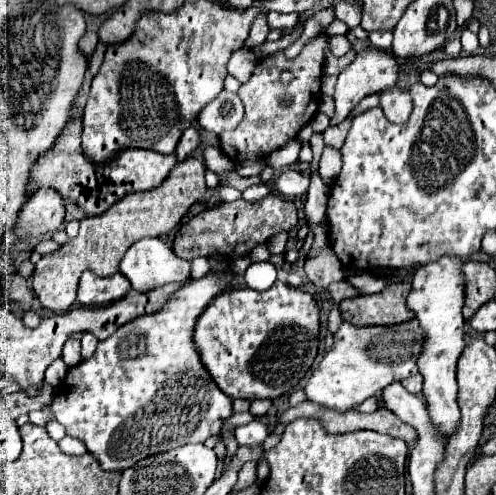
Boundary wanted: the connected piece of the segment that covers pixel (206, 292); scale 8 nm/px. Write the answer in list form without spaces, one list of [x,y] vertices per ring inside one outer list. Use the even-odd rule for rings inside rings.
[[[215,275],[191,281],[173,293],[157,313],[135,317],[109,335],[107,341],[99,341],[95,355],[69,369],[61,385],[55,389],[55,399],[51,403],[55,419],[65,427],[67,435],[81,439],[87,445],[105,471],[123,471],[143,457],[187,443],[203,443],[207,437],[219,435],[223,421],[231,415],[231,399],[205,371],[193,349],[191,333],[197,315],[201,315],[211,299],[223,293],[225,287],[229,287],[229,279],[217,279]]]

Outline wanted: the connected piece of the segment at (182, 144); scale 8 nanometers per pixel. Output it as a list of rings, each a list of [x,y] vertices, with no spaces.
[[[189,127],[185,129],[185,133],[181,135],[179,143],[177,143],[177,149],[175,149],[175,155],[177,155],[177,161],[183,161],[187,155],[191,155],[191,151],[199,145],[199,133],[195,127]]]

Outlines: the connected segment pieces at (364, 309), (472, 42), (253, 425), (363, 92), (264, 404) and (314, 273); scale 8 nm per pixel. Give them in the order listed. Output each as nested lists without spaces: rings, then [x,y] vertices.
[[[391,283],[381,293],[359,295],[339,303],[341,315],[353,325],[393,325],[413,319],[413,311],[405,307],[409,283]]]
[[[463,27],[461,41],[463,41],[463,51],[467,51],[467,53],[473,53],[473,51],[479,47],[479,39],[477,39],[477,35],[471,33],[467,27]]]
[[[253,419],[251,423],[241,425],[241,427],[235,429],[235,439],[243,447],[251,447],[251,449],[261,447],[267,437],[269,437],[269,431],[259,419]]]
[[[367,47],[365,51],[359,51],[355,61],[339,73],[339,79],[337,79],[337,85],[335,85],[335,95],[333,95],[337,113],[331,119],[331,125],[337,125],[339,121],[343,121],[349,115],[349,111],[359,105],[359,101],[363,97],[391,89],[391,87],[395,87],[395,83],[397,83],[397,61],[391,53],[379,51],[375,47]]]
[[[255,399],[255,401],[251,401],[249,413],[255,415],[255,417],[259,417],[259,415],[265,415],[269,411],[269,407],[271,407],[269,399]]]
[[[325,249],[323,253],[319,253],[315,257],[307,257],[305,273],[307,273],[309,281],[315,283],[317,287],[327,287],[329,283],[345,277],[341,261],[337,259],[337,255],[331,249]]]

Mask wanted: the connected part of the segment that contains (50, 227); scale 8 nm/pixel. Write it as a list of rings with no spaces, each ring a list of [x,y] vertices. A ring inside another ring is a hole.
[[[39,189],[27,199],[13,229],[19,241],[29,241],[41,235],[51,235],[61,229],[65,203],[53,189]]]

